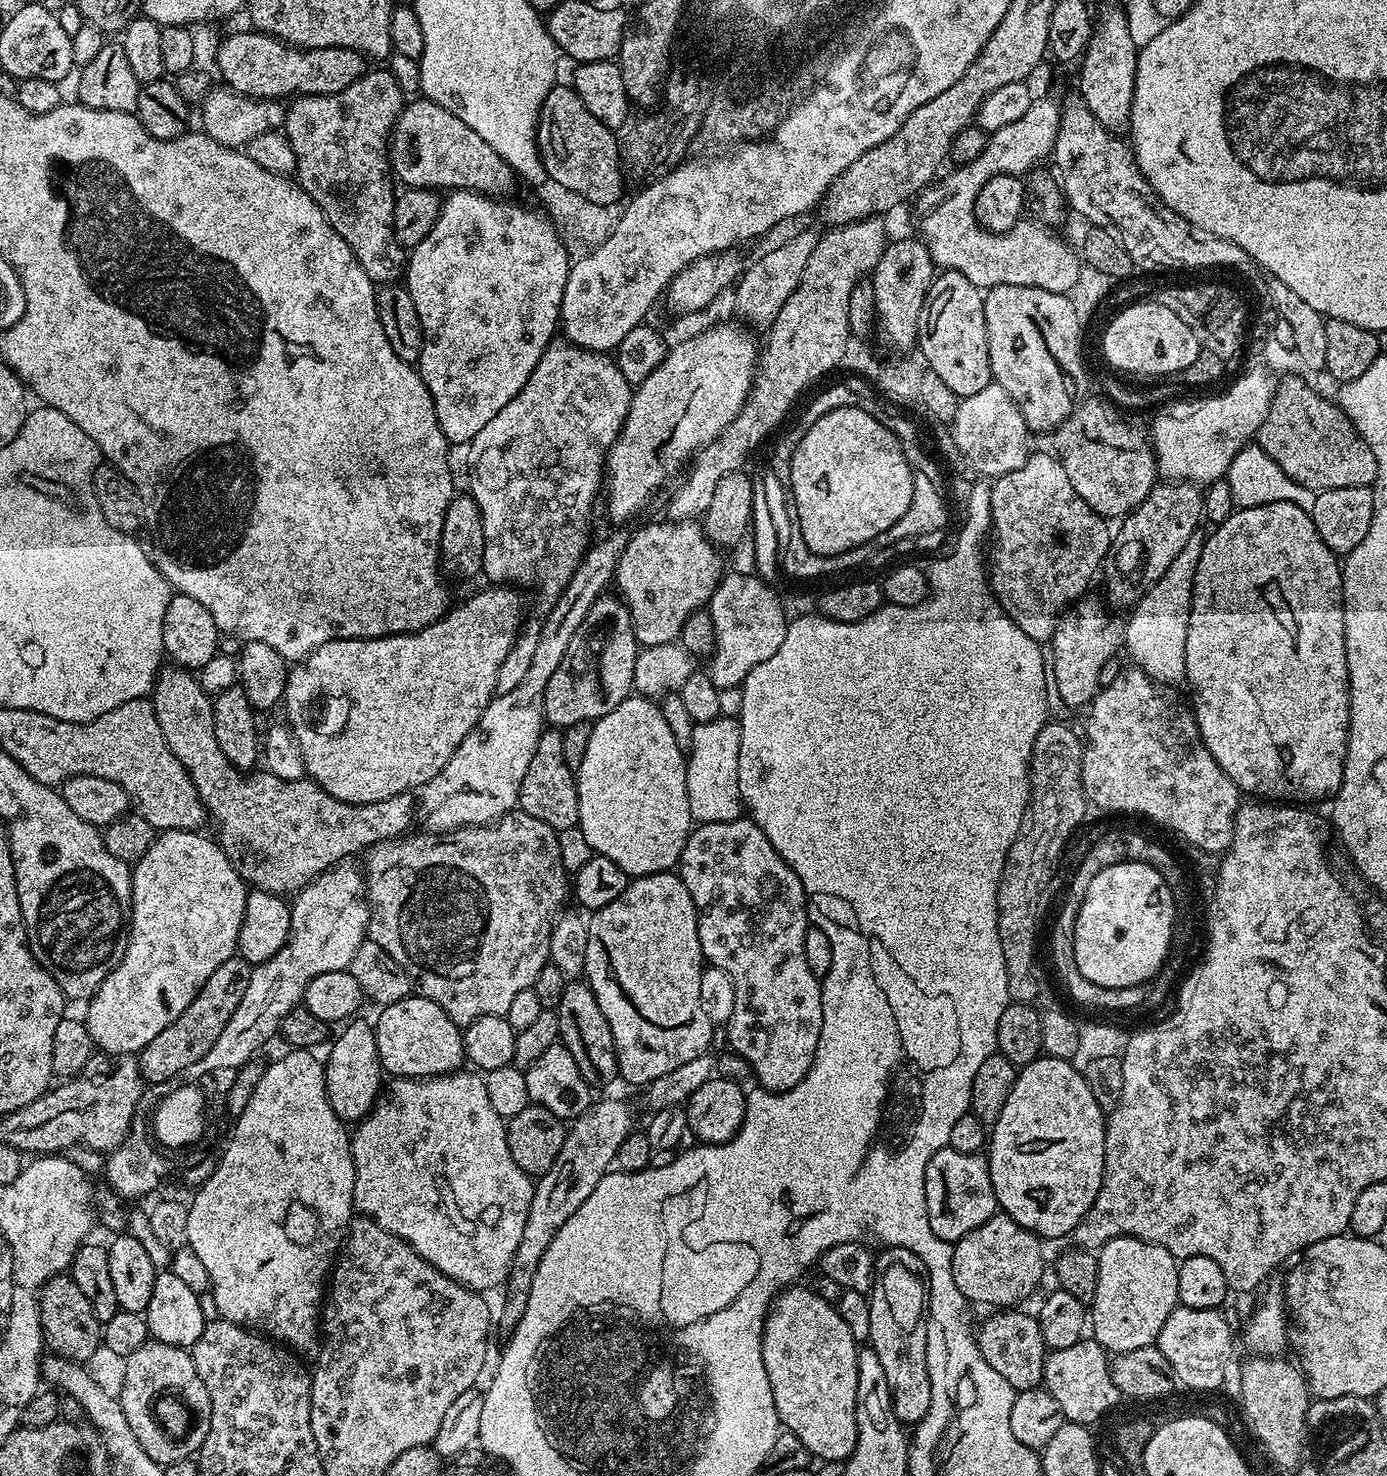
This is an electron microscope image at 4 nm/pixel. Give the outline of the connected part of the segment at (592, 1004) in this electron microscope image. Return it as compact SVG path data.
M576 978L565 983L562 990L562 1002L557 1006L558 1026L560 1027L559 1043L570 1050L578 1070L582 1070L582 1078L593 1086L608 1084L617 1079L616 1047L610 1034L610 1022L606 1022L606 1014L602 1014L602 1006L598 1006L598 998L594 990L583 979Z

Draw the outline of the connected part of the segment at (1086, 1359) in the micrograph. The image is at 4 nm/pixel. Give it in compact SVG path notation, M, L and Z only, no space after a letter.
M1094 1338L1074 1342L1074 1346L1051 1349L1044 1358L1043 1387L1058 1402L1065 1421L1092 1426L1092 1416L1111 1413L1108 1404L1116 1400L1116 1388L1110 1378L1110 1353Z

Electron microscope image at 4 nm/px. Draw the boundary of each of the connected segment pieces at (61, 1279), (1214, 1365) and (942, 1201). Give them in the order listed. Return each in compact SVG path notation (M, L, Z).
M61 1274L50 1278L40 1290L40 1329L44 1345L53 1354L76 1363L85 1363L100 1345L102 1325L94 1314L86 1294L78 1290L71 1275Z
M1177 1306L1162 1325L1155 1345L1162 1350L1166 1362L1170 1362L1173 1377L1181 1379L1182 1382L1188 1381L1188 1384L1196 1386L1196 1394L1203 1394L1208 1385L1216 1384L1220 1380L1225 1357L1234 1349L1232 1338L1234 1331L1226 1326L1222 1311Z
M947 1147L938 1150L938 1154L926 1162L926 1214L930 1214L930 1226L938 1238L949 1242L958 1241L970 1234L970 1230L978 1230L982 1222L997 1215L997 1212L987 1155L980 1152L962 1154Z

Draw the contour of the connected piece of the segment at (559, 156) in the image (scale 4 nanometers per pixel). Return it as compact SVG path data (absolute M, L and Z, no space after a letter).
M557 83L550 94L546 94L536 123L536 144L540 147L540 160L548 171L549 180L562 182L567 189L590 202L610 204L619 201L624 196L626 172L623 167L620 169L622 148L618 140L616 144L616 136L613 129L598 122L598 118L586 110L586 102L582 102L576 89L567 83Z

